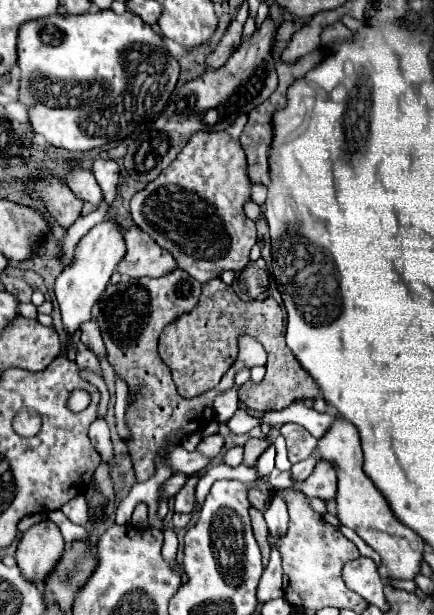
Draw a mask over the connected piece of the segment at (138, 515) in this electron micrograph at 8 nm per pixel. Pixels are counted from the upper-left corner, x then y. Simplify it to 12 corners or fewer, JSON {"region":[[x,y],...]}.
{"region":[[146,504],[134,508],[132,524],[138,528],[148,526]]}

